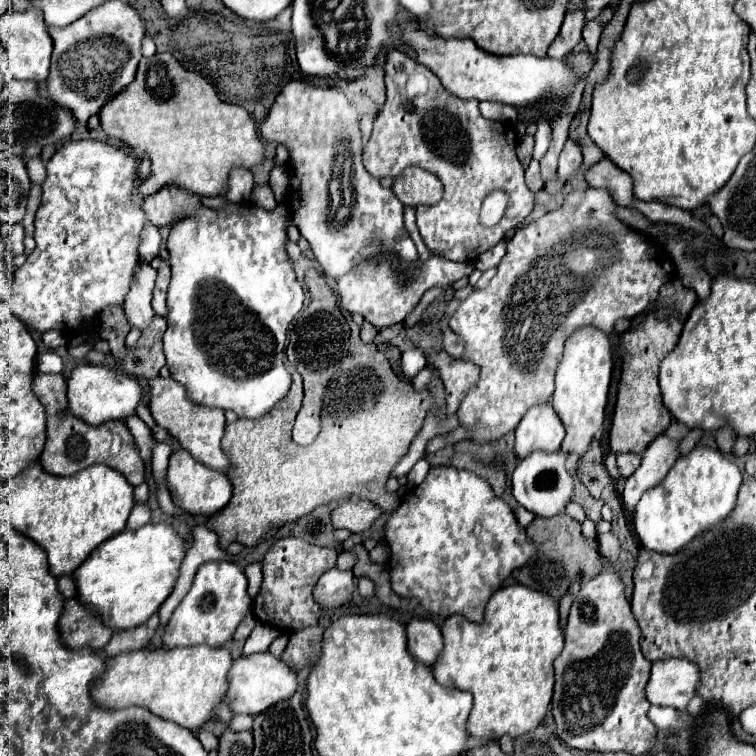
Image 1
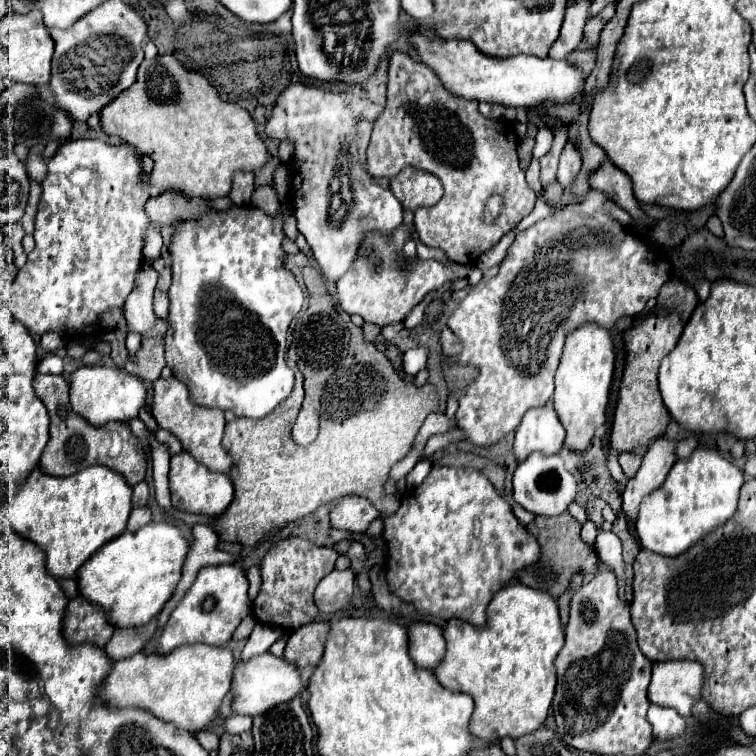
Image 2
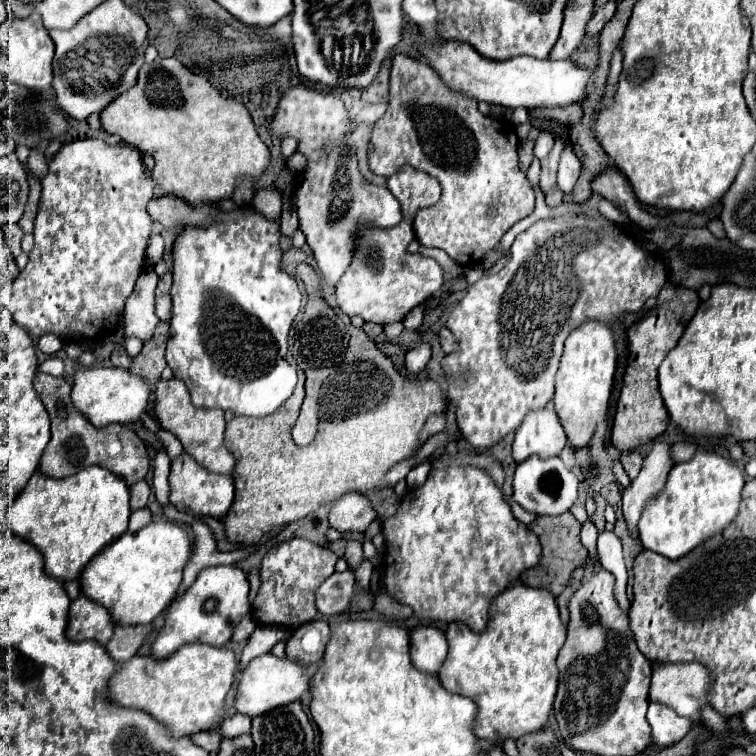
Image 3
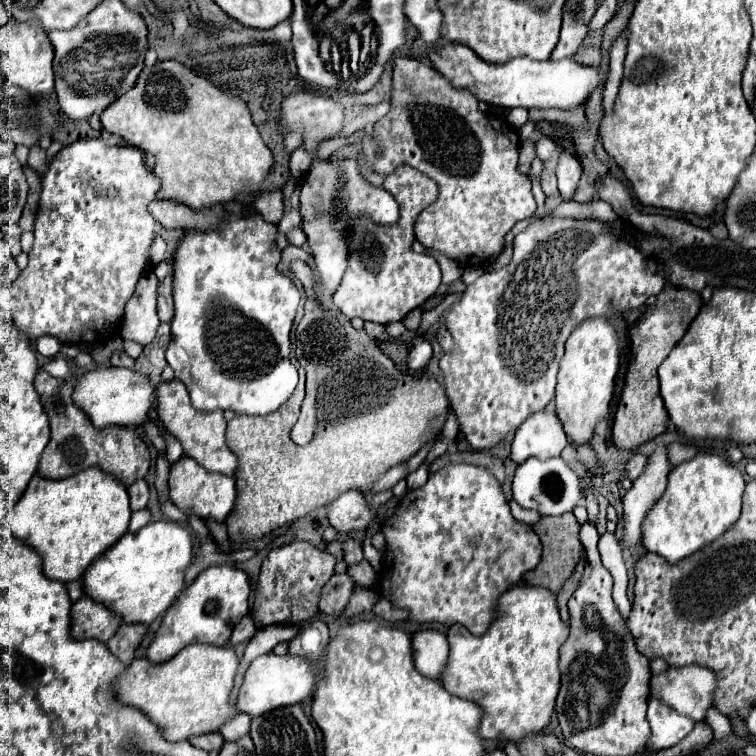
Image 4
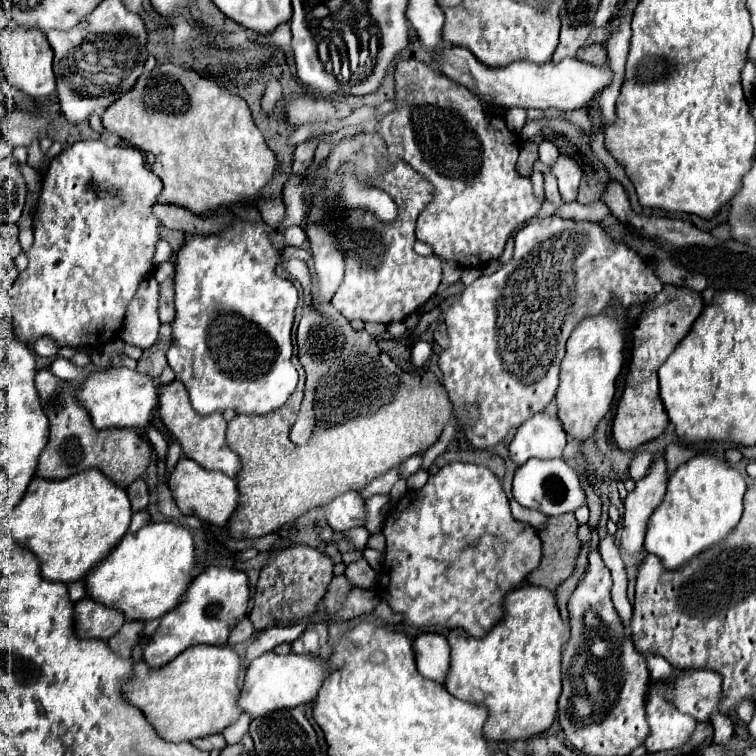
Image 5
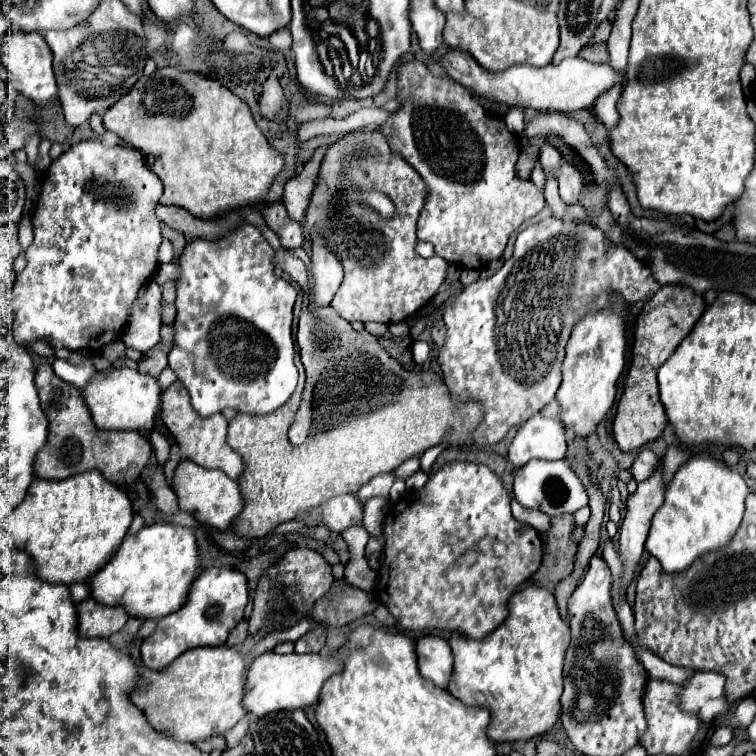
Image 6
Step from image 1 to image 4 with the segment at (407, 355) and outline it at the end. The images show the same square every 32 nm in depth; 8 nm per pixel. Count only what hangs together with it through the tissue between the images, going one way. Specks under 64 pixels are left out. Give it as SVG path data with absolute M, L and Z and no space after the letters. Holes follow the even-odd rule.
M414 344L408 356L408 366L412 370L422 370L432 356L432 346L430 344Z

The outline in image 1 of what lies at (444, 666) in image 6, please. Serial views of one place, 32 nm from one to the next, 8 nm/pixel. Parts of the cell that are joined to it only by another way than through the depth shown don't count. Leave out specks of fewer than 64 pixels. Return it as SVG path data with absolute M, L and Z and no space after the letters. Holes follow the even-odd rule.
M414 618L406 626L406 634L408 634L408 650L412 658L424 666L434 666L444 648L440 628L430 620Z

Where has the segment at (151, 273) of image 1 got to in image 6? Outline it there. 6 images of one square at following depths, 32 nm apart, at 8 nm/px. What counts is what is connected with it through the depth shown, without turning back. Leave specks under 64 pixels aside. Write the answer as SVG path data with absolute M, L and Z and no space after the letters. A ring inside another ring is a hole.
M150 280L140 290L136 304L130 312L128 326L124 328L120 340L138 352L148 352L160 342L160 328L162 328L162 288Z

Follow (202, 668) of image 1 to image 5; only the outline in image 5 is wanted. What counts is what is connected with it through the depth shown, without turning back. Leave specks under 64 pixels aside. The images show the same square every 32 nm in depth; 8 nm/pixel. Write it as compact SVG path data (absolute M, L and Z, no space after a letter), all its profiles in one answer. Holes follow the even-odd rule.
M196 646L184 650L172 664L164 668L148 668L144 662L134 664L134 676L124 686L124 698L140 708L148 722L156 728L156 732L172 742L190 742L196 738L206 738L210 734L222 734L224 728L234 724L242 716L242 708L238 706L240 698L240 670L242 658L232 650L232 646Z

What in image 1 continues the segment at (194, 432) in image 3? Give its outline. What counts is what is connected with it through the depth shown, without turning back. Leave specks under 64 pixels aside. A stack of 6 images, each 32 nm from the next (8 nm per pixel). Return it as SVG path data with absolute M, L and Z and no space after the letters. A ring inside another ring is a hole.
M158 376L156 380L150 380L150 394L152 394L150 396L150 412L156 420L156 424L166 428L180 442L180 446L194 456L196 462L202 462L204 466L208 466L212 470L226 472L230 466L230 460L224 454L224 450L220 448L220 440L224 434L224 426L226 426L224 410L192 404L186 398L186 388L172 378Z

